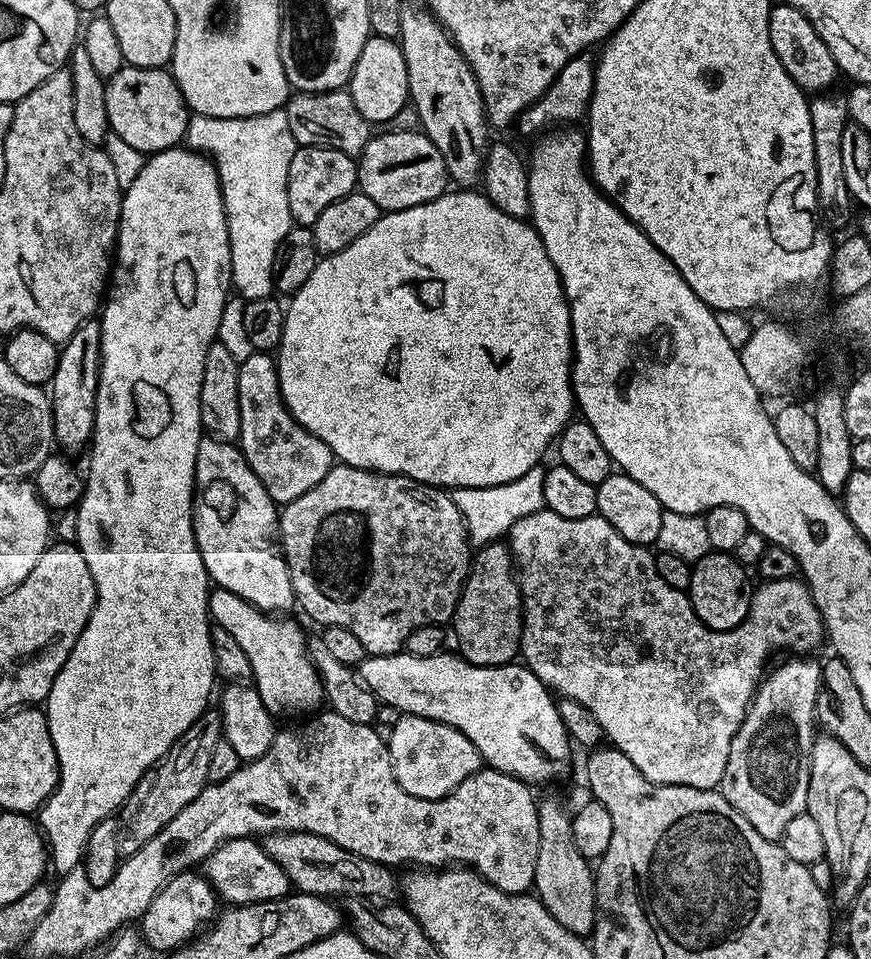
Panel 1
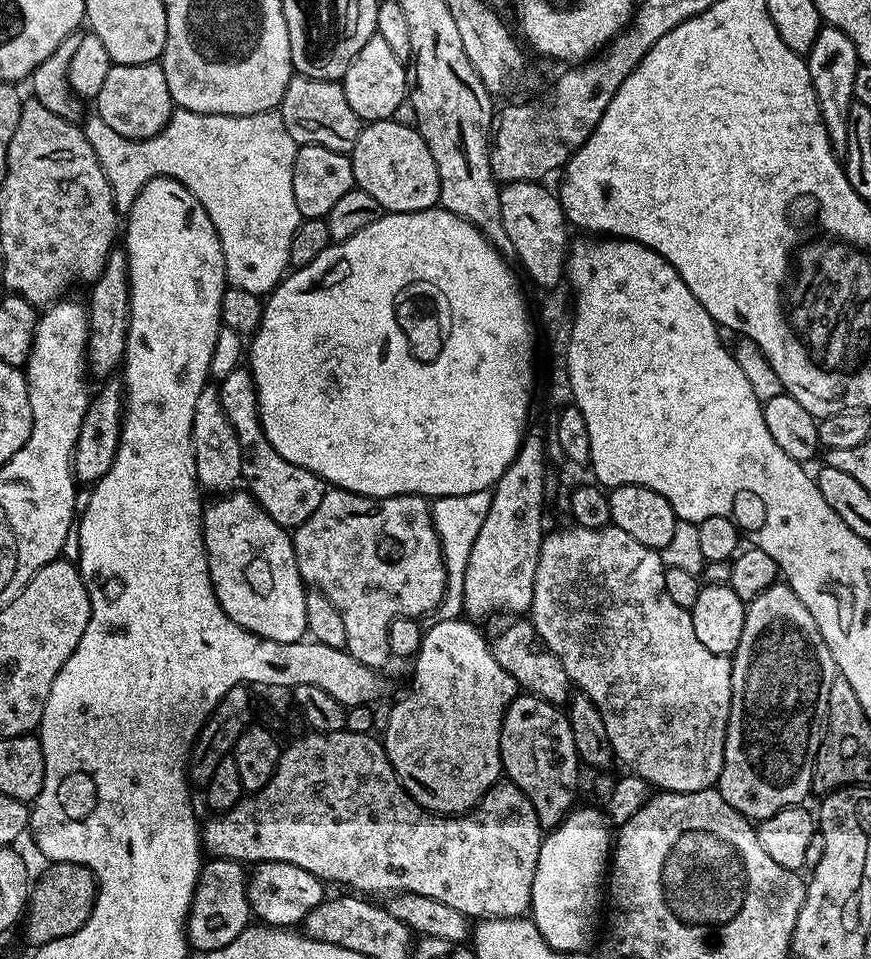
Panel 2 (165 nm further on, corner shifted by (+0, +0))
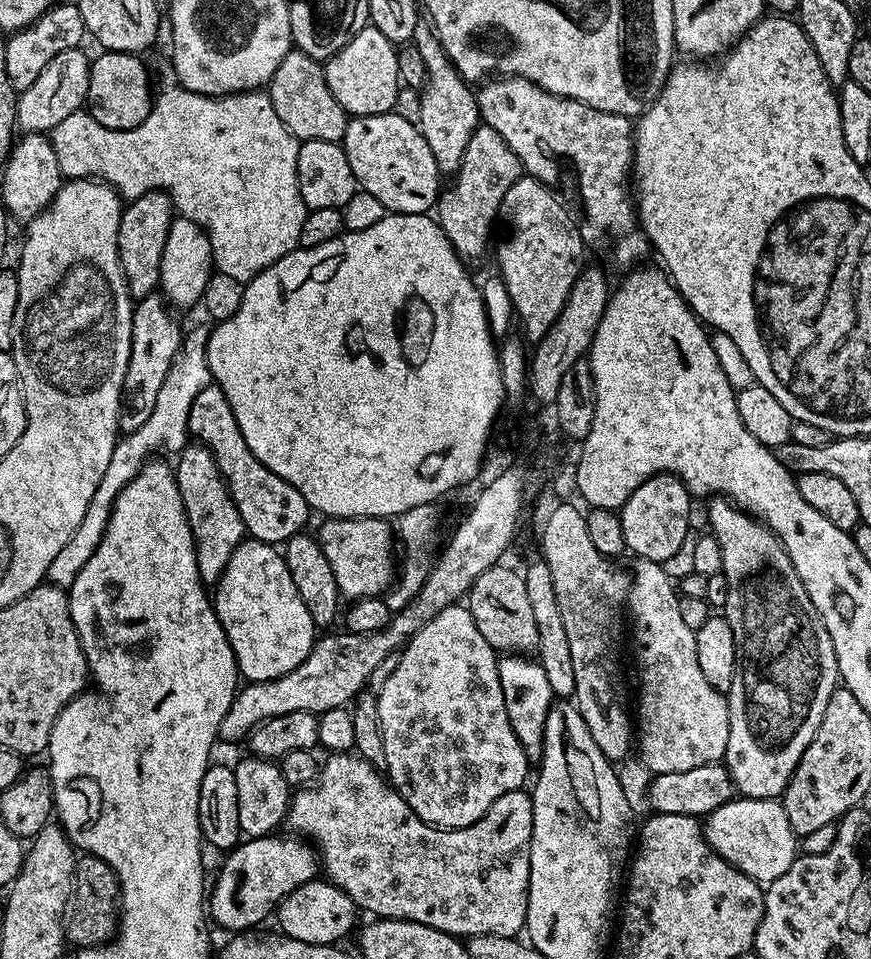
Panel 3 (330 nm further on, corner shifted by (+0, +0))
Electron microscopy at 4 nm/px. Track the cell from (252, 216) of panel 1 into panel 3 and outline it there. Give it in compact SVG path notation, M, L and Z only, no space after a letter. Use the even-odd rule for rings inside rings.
M173 86L173 88L166 89L161 96L159 93L155 97L152 113L130 130L110 130L106 126L102 126L102 122L98 122L98 118L94 118L86 110L81 110L68 115L63 122L58 122L58 126L52 128L50 139L54 146L54 154L58 158L61 177L68 180L103 181L103 183L109 184L124 202L142 198L142 194L147 192L166 192L172 199L175 211L183 219L194 221L198 227L207 232L212 247L212 262L215 271L230 274L230 278L238 278L241 282L250 281L262 270L266 270L266 266L278 262L278 258L282 258L287 252L294 251L300 243L302 222L306 222L310 211L302 202L302 194L296 185L296 163L300 144L296 137L286 130L282 118L278 118L278 114L274 114L274 106L270 102L267 91L235 92L233 96L203 96L179 86Z

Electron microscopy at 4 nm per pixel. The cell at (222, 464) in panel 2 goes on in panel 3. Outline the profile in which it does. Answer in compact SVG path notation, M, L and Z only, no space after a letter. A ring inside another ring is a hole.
M199 442L185 444L175 457L174 471L182 494L182 506L190 522L190 534L194 538L198 574L205 586L215 586L226 570L226 562L230 562L230 554L234 554L234 550L246 539L242 514L238 514L228 483L206 445Z

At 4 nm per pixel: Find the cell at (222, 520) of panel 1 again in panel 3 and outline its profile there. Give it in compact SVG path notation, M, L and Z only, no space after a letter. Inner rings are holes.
M246 538L238 545L234 550L234 554L230 554L230 562L226 562L226 570L222 574L219 584L215 585L214 607L218 622L224 627L226 638L234 650L234 658L236 659L236 667L239 675L248 682L266 682L267 680L273 680L274 678L282 678L284 674L290 674L290 670L302 666L302 662L312 652L312 645L315 644L318 639L316 623L310 618L310 610L306 610L306 602L302 602L302 597L298 595L298 590L294 587L294 578L290 578L290 570L284 561L283 551L275 544L267 544L261 540Z

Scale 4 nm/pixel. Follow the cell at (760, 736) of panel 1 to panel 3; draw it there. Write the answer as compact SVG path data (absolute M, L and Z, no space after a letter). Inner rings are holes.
M723 498L709 499L707 504L710 535L722 550L722 572L728 587L722 615L730 622L730 630L734 630L737 663L736 677L726 693L730 734L722 763L728 769L733 789L741 797L775 800L783 797L802 754L806 754L806 746L810 746L822 722L826 702L830 702L830 694L838 687L834 646L779 538L766 525Z

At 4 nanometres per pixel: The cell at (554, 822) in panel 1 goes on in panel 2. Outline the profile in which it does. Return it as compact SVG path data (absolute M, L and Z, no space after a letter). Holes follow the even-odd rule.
M513 696L500 727L500 767L510 783L518 786L518 790L522 790L526 798L530 798L530 806L534 806L534 814L538 814L541 829L551 830L558 827L577 803L576 787L580 784L580 768L582 769L580 755L574 750L574 730L568 721L567 711L546 702L541 696Z

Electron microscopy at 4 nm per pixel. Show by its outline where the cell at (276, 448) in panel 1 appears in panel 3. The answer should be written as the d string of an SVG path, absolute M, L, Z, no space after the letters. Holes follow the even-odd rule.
M215 382L208 384L206 390L201 390L198 398L194 398L194 406L190 406L188 430L199 443L212 451L218 470L228 483L234 506L238 506L238 514L242 514L245 533L251 539L280 546L291 536L299 536L305 531L304 523L310 517L306 498L302 498L290 482L278 478L274 470L262 466L262 462L254 458L250 446L246 446L246 438L242 438L242 430L238 430L238 422L230 410L226 394Z

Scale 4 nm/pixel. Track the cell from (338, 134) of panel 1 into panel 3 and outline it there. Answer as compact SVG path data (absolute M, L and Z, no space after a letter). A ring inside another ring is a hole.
M299 50L288 52L278 65L278 70L274 70L274 78L266 85L266 91L274 106L274 114L282 118L286 130L291 132L297 141L321 140L335 144L343 141L350 117L338 102L338 98L330 94L321 61L310 58L310 54Z

